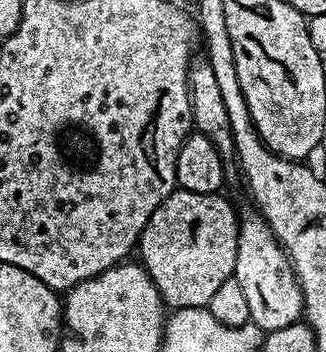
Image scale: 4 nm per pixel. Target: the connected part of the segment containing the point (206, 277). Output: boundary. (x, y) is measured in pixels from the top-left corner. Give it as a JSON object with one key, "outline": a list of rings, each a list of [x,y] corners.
{"outline":[[[176,189],[157,205],[140,233],[138,262],[149,273],[168,308],[206,307],[213,292],[234,276],[241,219],[235,216],[225,196]]]}

